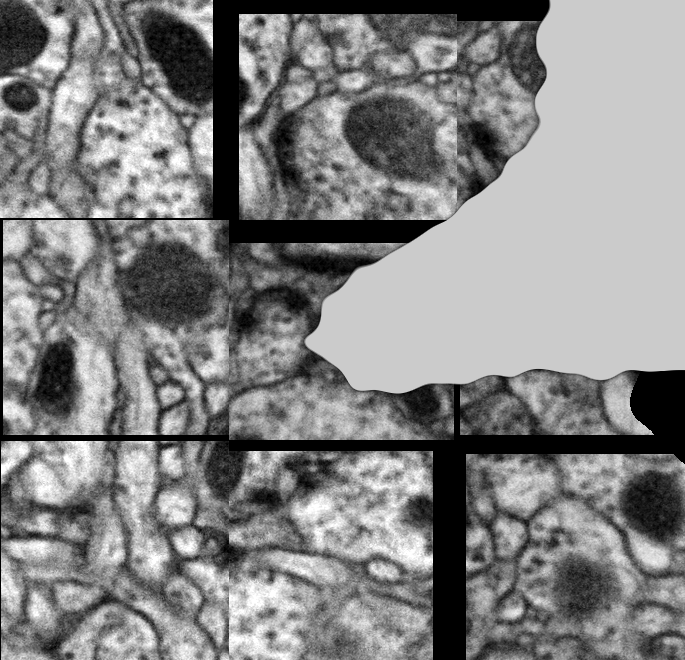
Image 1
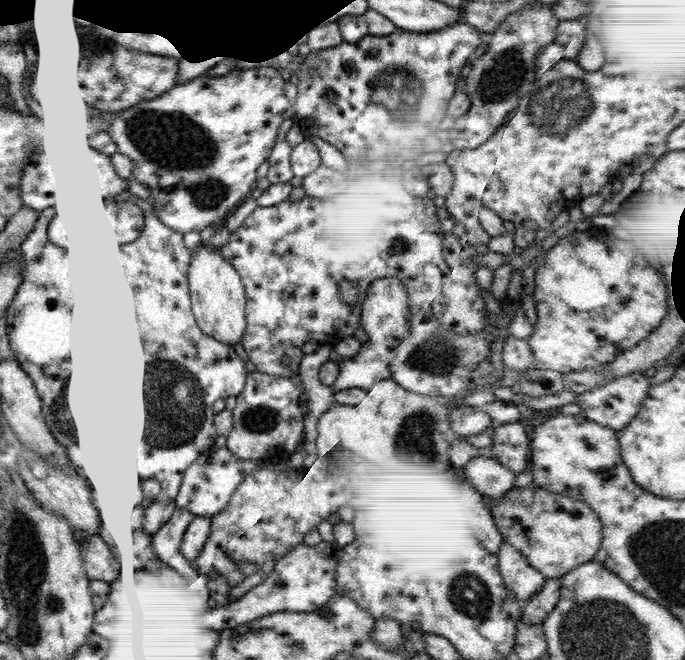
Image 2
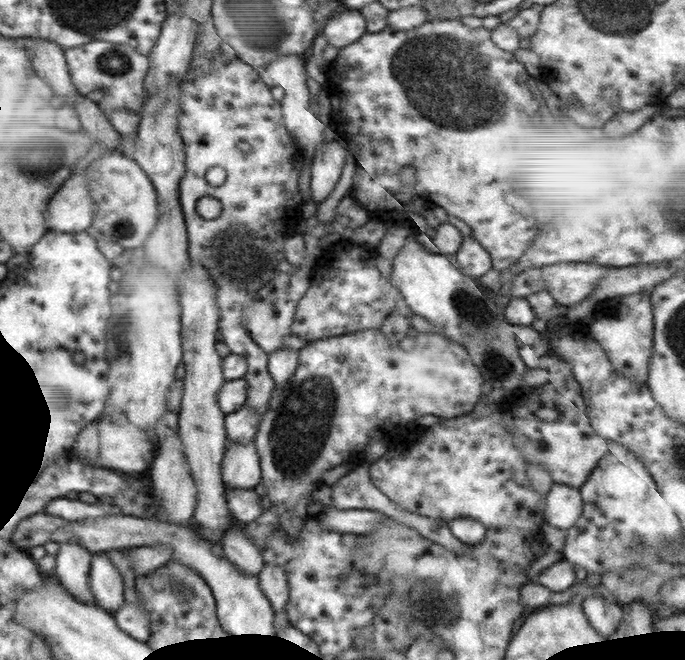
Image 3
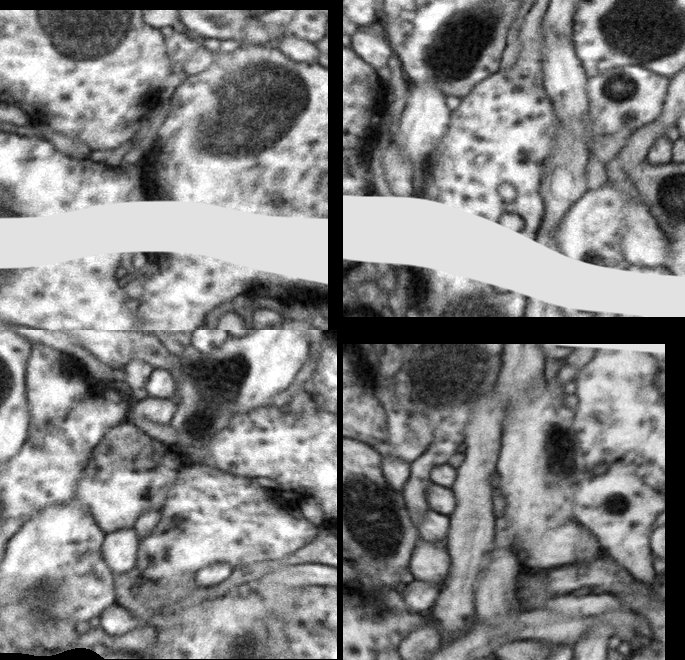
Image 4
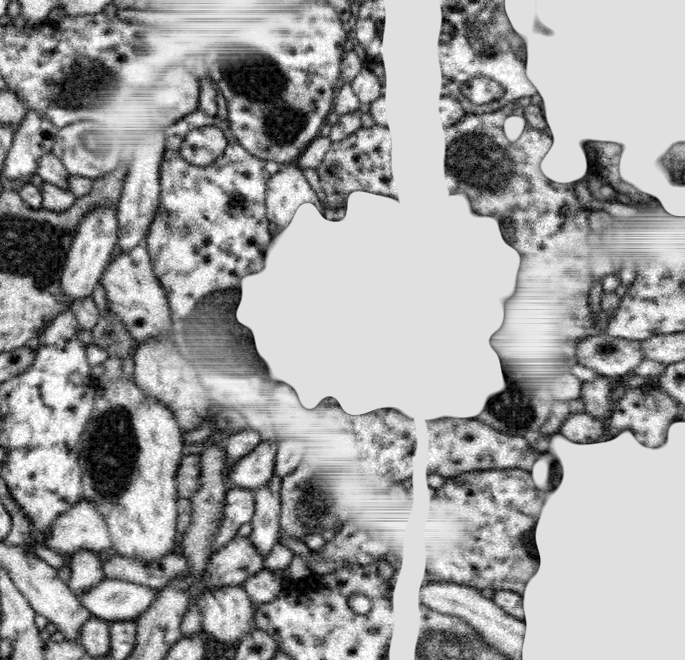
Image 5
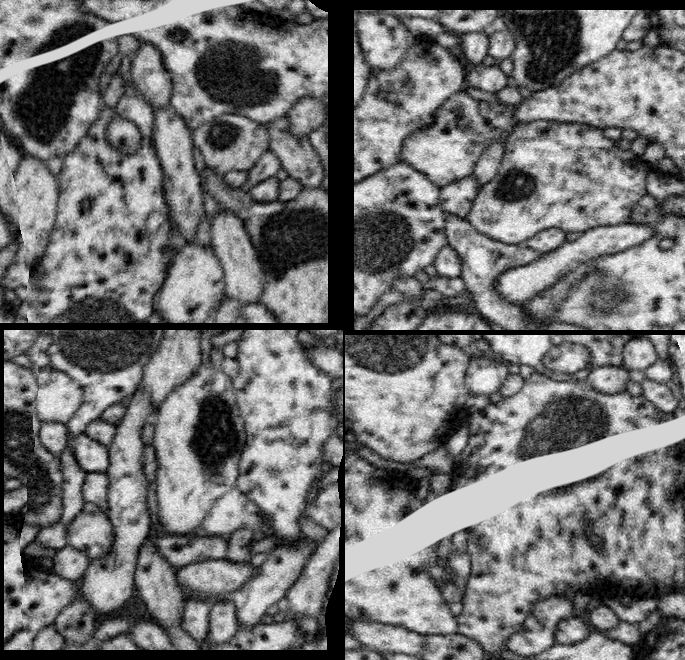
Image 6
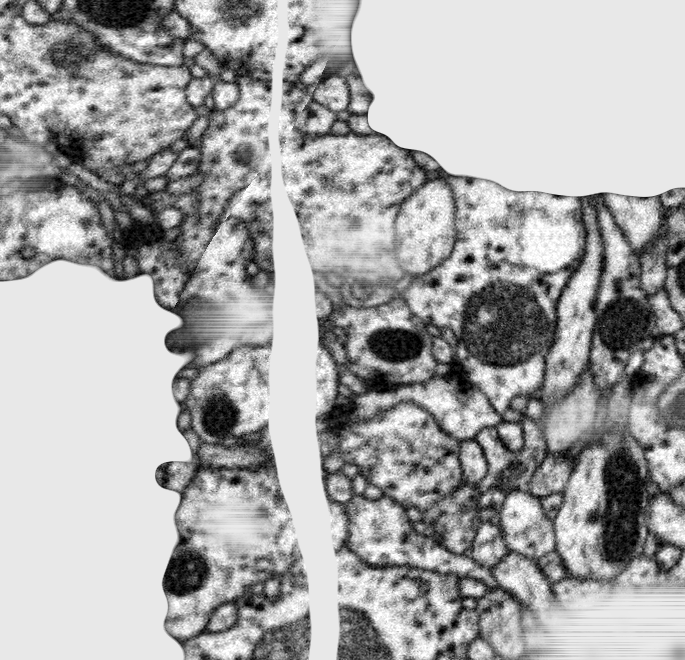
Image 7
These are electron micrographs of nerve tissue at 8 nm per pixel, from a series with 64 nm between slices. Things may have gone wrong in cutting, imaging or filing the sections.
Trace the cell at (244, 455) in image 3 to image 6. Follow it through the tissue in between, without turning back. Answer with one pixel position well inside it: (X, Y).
(92, 533)

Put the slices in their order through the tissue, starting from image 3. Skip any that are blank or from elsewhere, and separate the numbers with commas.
3, 4, 1, 6, 5, 2, 7

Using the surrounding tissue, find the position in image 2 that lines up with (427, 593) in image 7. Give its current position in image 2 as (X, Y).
(257, 642)

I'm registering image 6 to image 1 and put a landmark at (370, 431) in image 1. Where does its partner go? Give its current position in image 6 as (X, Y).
(590, 99)

